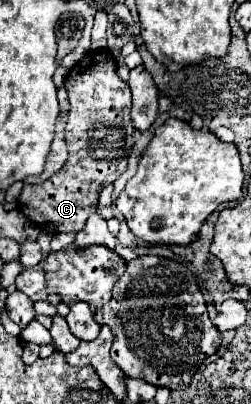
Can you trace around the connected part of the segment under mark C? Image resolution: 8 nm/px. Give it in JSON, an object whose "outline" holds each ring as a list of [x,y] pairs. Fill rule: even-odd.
{"outline":[[[89,50],[87,56],[77,62],[67,78],[65,78],[65,90],[69,96],[69,114],[67,114],[67,126],[65,126],[65,140],[69,146],[69,158],[57,174],[51,176],[51,180],[33,186],[25,184],[19,194],[19,210],[27,216],[29,222],[37,224],[45,232],[79,232],[83,230],[87,218],[97,208],[97,198],[103,186],[113,184],[125,170],[127,170],[127,158],[131,154],[131,148],[135,144],[135,128],[131,126],[131,90],[127,82],[123,82],[117,76],[117,62],[111,56],[109,50]]]}

